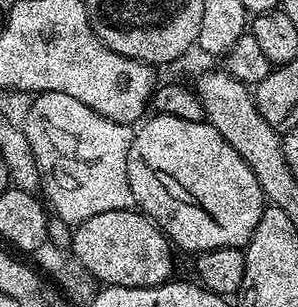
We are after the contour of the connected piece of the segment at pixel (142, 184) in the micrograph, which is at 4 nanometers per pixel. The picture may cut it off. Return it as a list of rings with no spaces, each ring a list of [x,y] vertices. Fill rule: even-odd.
[[[166,113],[151,117],[142,120],[139,125],[141,130],[138,128],[134,132],[127,159],[127,175],[136,208],[154,222],[178,250],[186,249],[190,255],[207,249],[248,245],[267,204],[255,171],[208,121],[179,119]],[[149,177],[157,181],[157,189],[149,189]]]

